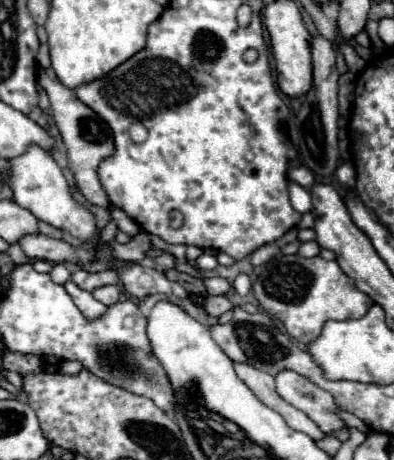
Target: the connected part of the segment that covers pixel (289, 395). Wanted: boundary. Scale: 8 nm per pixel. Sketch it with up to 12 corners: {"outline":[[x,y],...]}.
{"outline":[[296,372],[276,374],[276,392],[322,432],[342,428],[328,392]]}

